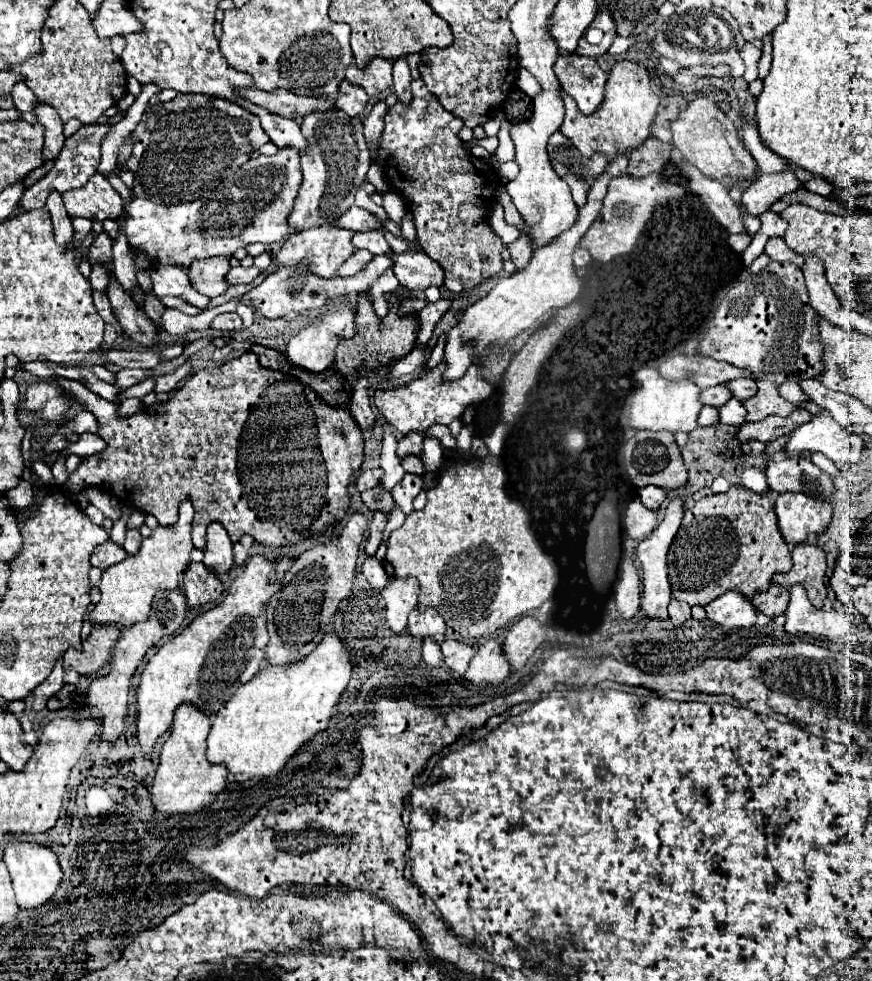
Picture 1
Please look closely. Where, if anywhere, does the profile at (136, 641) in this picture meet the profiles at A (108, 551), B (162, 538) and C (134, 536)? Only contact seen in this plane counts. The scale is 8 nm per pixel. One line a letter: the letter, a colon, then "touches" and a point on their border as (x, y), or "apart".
A: apart
B: touches (151, 607)
C: apart

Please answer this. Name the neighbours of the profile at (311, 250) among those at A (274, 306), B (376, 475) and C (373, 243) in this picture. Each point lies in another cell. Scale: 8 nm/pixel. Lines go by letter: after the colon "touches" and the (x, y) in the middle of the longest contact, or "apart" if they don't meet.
A: touches (320, 276)
B: apart
C: touches (352, 242)

